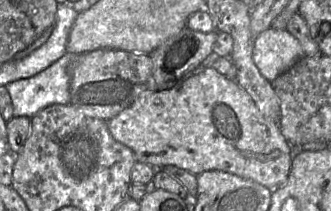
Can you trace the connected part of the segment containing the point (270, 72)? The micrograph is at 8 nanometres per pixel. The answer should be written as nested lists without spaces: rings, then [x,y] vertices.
[[[270,27],[253,40],[253,62],[260,74],[269,82],[275,80],[304,56],[302,46],[286,29]]]

